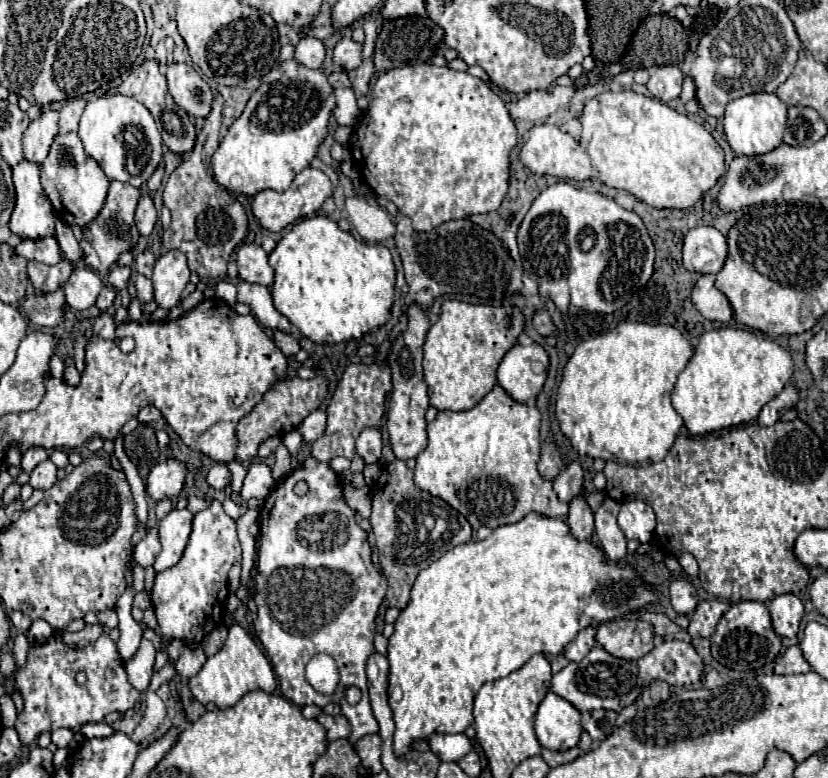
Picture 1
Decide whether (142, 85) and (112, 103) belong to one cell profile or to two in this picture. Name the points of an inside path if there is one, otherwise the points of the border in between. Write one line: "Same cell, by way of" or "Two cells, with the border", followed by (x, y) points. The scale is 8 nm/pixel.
Two cells, with the border (118, 90), (125, 94), (125, 96), (136, 98), (151, 112), (155, 122), (158, 124), (158, 129), (166, 149)

